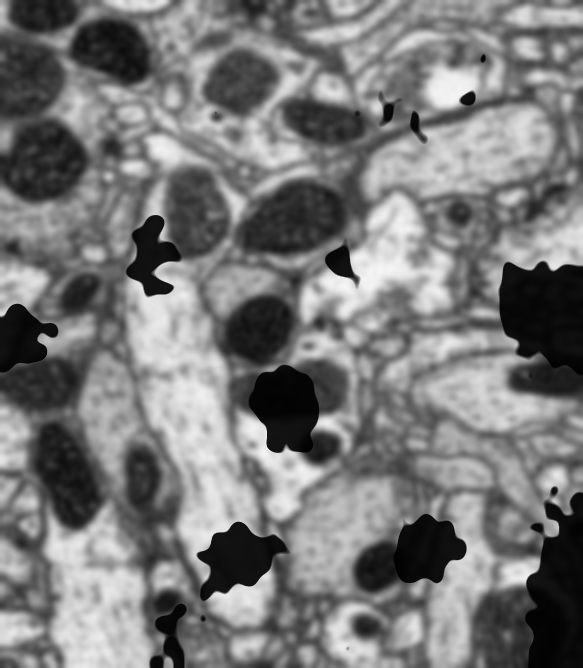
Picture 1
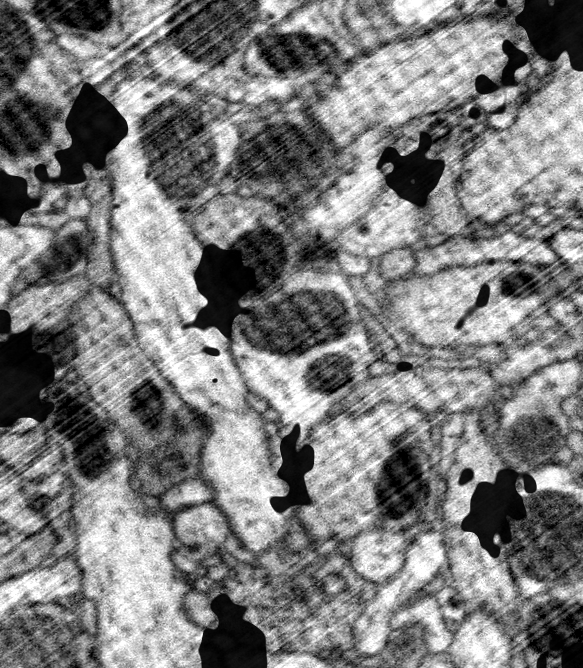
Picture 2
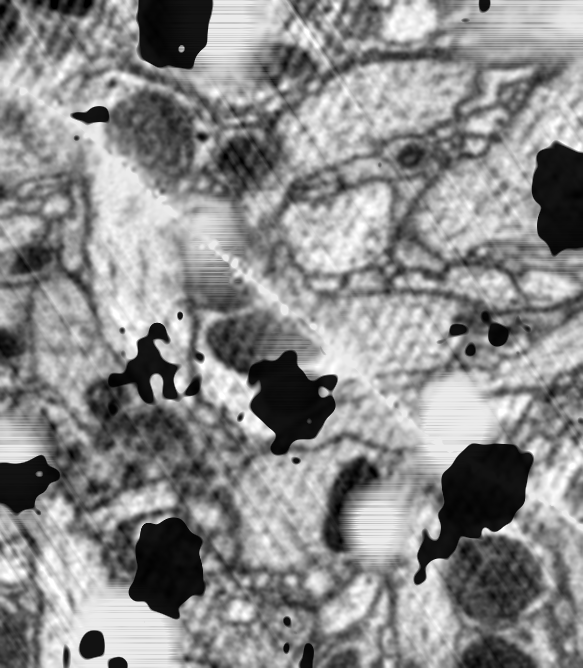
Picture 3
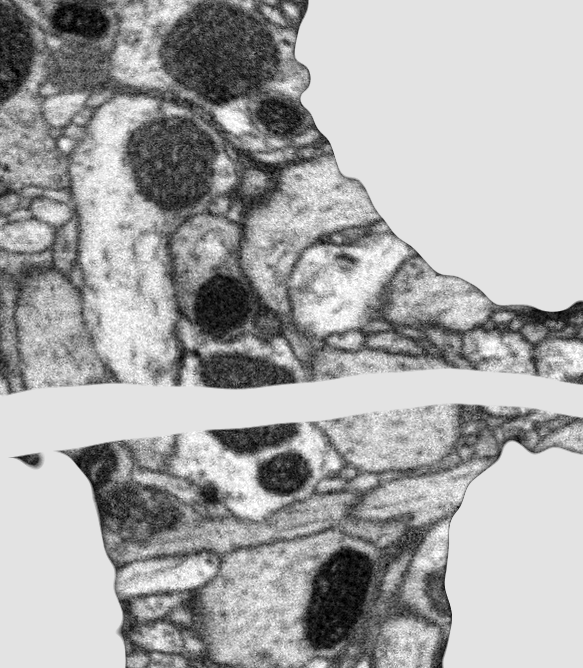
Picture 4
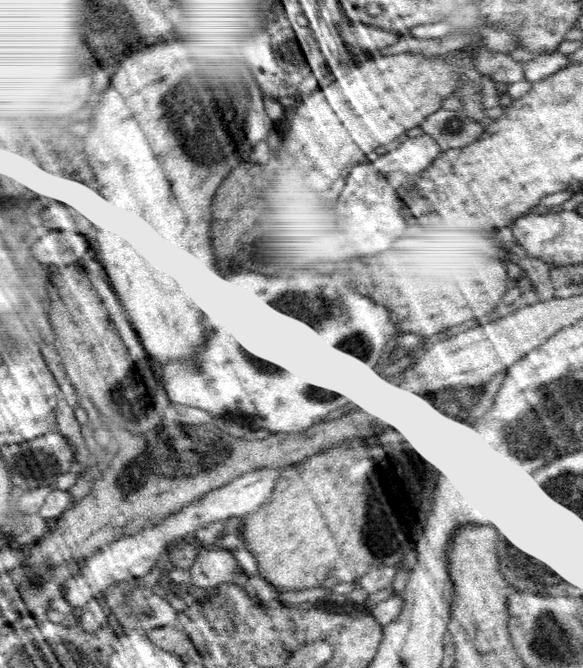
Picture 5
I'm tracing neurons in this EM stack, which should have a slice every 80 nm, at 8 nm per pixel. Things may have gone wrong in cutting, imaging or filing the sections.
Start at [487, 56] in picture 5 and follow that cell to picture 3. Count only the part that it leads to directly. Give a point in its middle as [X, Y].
[491, 81]

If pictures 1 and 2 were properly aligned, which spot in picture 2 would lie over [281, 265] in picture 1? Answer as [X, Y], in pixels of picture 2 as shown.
[269, 198]

